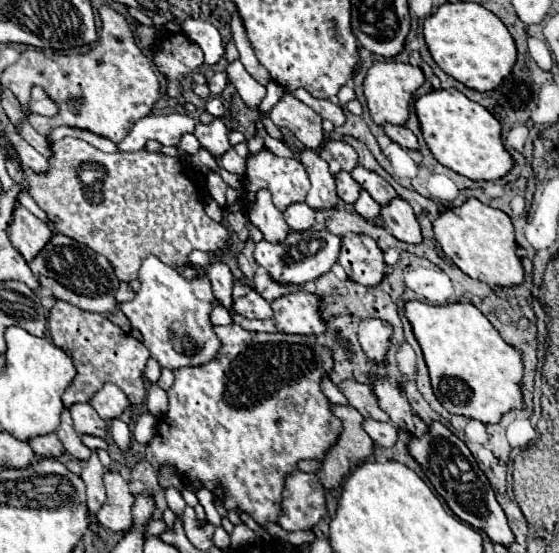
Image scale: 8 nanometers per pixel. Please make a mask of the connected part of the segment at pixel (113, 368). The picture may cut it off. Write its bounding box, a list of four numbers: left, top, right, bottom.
[48,301,150,407]

